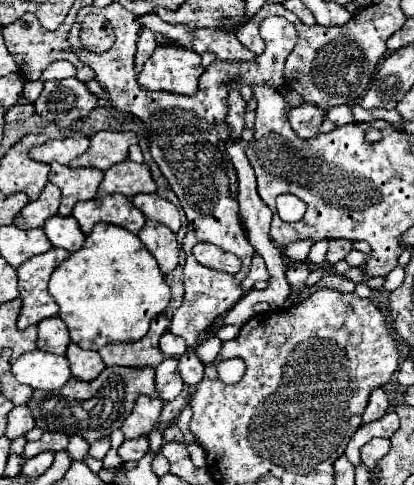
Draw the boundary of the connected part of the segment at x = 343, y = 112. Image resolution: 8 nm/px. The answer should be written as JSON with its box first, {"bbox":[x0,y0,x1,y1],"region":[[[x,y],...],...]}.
{"bbox":[326,105,354,127],"region":[[[340,105],[340,107],[330,107],[328,113],[326,113],[326,119],[334,121],[338,127],[346,125],[346,123],[352,123],[354,121],[354,115],[352,115],[352,107],[350,105]]]}

